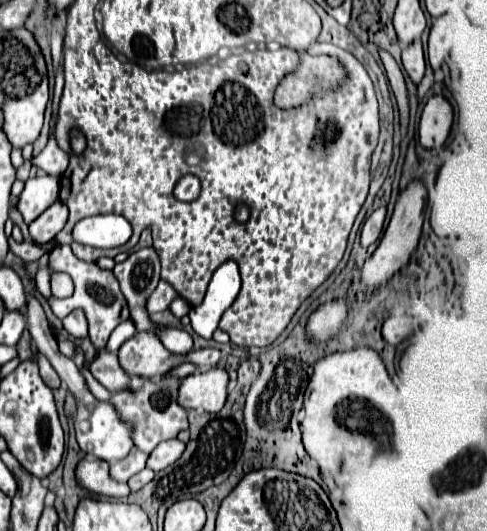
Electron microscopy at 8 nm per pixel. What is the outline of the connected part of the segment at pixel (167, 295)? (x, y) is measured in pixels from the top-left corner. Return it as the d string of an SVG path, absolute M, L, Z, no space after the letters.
M159 281L157 289L151 293L151 297L145 303L147 313L157 313L157 311L165 311L169 307L169 303L177 297L175 289L167 283L167 281Z

